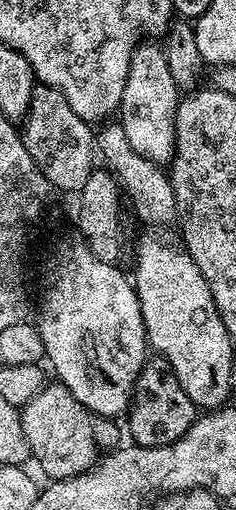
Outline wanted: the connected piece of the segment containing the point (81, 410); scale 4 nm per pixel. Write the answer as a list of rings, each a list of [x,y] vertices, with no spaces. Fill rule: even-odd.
[[[47,383],[27,405],[21,406],[20,416],[33,460],[38,460],[47,478],[61,479],[84,473],[99,460],[100,452],[94,442],[96,429],[90,426],[91,414],[61,383]]]

